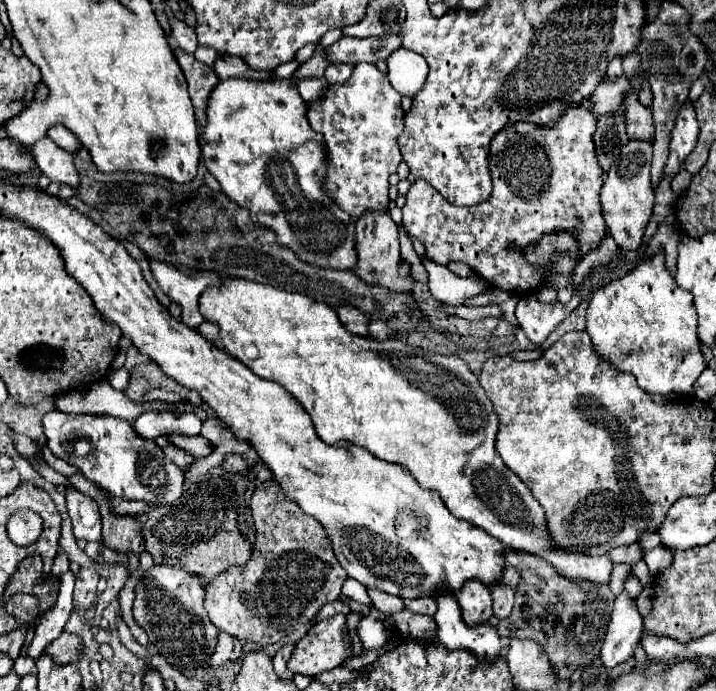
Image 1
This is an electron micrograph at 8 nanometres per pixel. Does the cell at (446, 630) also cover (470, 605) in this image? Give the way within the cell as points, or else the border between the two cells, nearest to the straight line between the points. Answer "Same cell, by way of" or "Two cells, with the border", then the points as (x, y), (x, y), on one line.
Two cells, with the border (454, 593), (455, 600), (457, 601), (457, 604), (459, 604), (461, 616), (463, 617), (463, 622), (465, 622), (467, 626), (478, 626), (487, 623)

